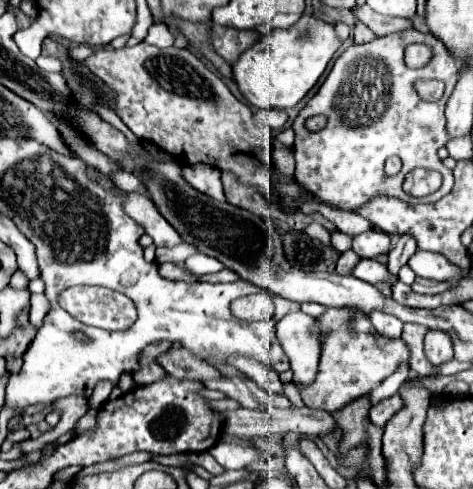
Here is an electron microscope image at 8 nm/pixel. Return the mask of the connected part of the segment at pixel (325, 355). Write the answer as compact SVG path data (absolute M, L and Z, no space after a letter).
M328 308L320 318L322 328L322 356L320 370L310 388L302 392L306 406L328 412L340 410L344 404L372 392L384 378L388 378L410 352L402 340L384 340L374 332L372 322L362 312L350 308Z

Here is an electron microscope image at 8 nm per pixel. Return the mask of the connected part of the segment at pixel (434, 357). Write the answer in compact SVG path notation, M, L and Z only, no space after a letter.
M428 330L426 338L424 338L424 352L426 352L428 364L432 368L438 368L452 360L452 356L454 356L452 340L448 340L448 336L444 336L444 332Z

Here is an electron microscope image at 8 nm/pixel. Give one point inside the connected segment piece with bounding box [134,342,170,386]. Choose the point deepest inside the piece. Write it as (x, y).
(150, 371)

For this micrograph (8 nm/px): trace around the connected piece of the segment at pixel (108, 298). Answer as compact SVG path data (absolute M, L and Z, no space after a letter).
M98 286L64 290L60 294L60 306L80 322L104 330L128 330L136 320L136 308L128 296Z

